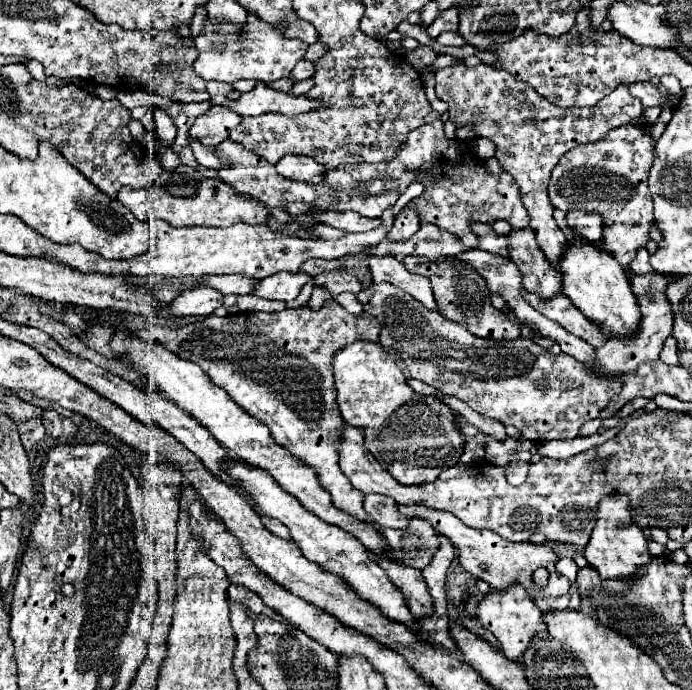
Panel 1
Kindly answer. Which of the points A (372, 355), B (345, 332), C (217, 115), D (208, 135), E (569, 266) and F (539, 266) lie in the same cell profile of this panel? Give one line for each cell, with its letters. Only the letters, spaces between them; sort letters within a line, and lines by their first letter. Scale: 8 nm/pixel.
A
B
C D
E
F

